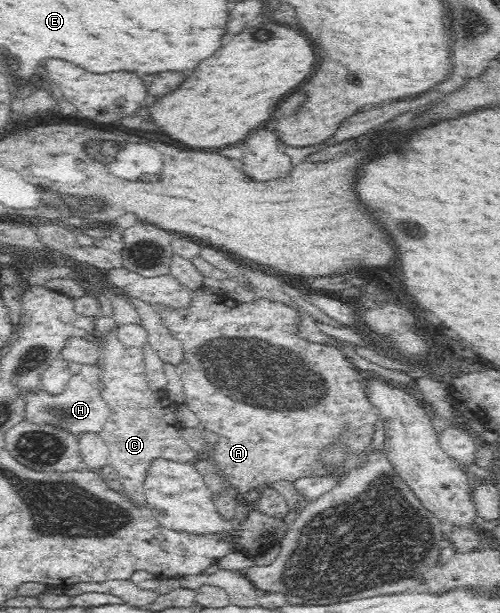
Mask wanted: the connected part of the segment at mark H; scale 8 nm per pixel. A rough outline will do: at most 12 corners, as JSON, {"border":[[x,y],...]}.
{"border":[[83,365],[66,389],[26,393],[24,418],[77,438],[99,436],[109,417],[103,369]]}

